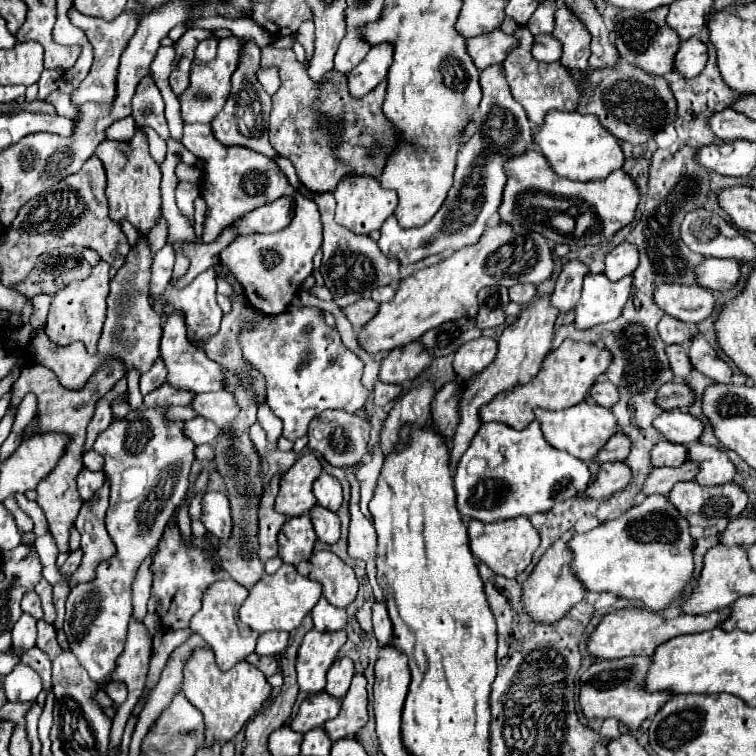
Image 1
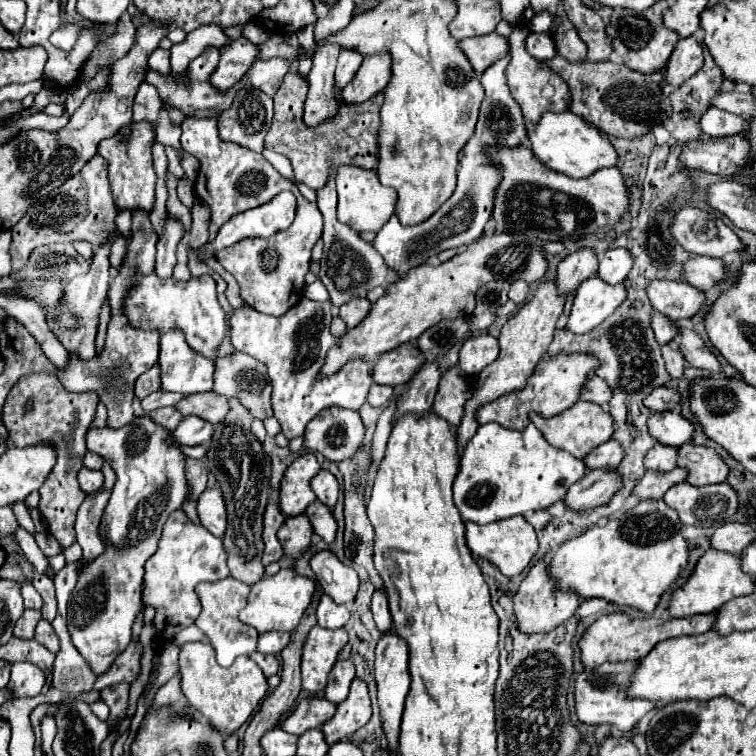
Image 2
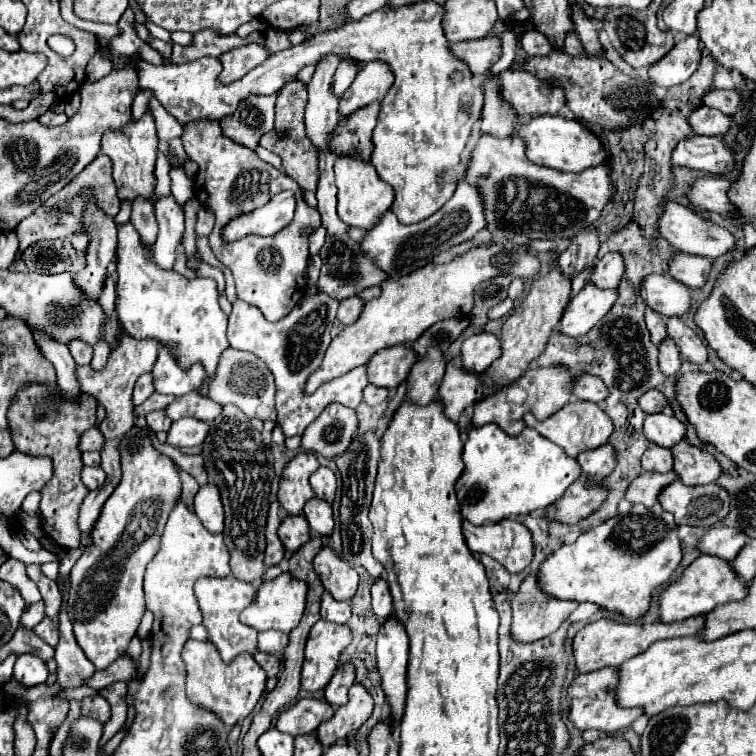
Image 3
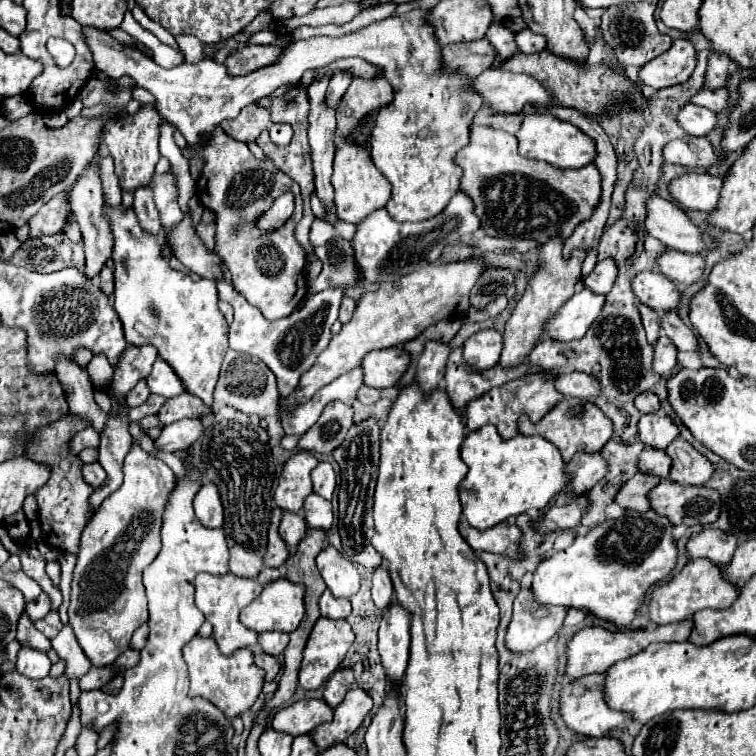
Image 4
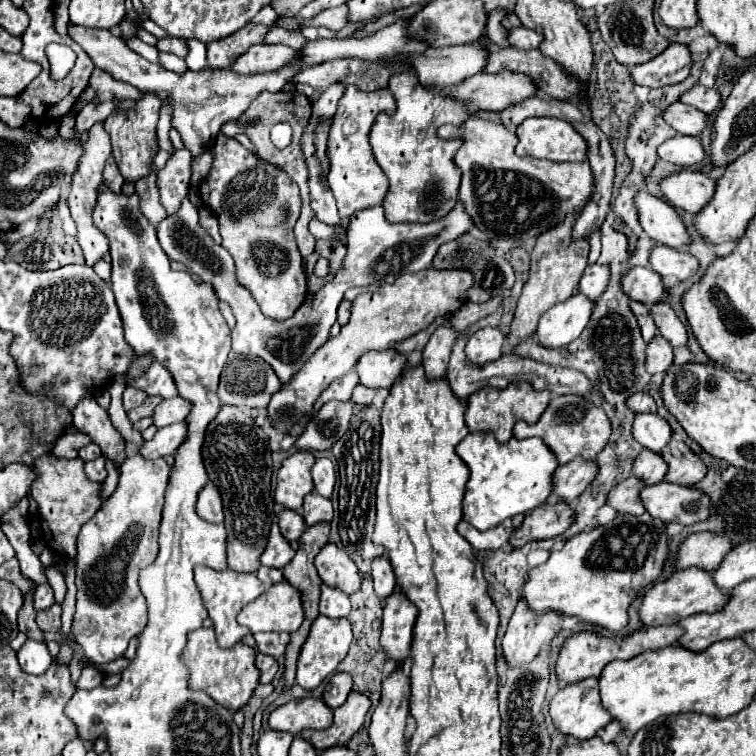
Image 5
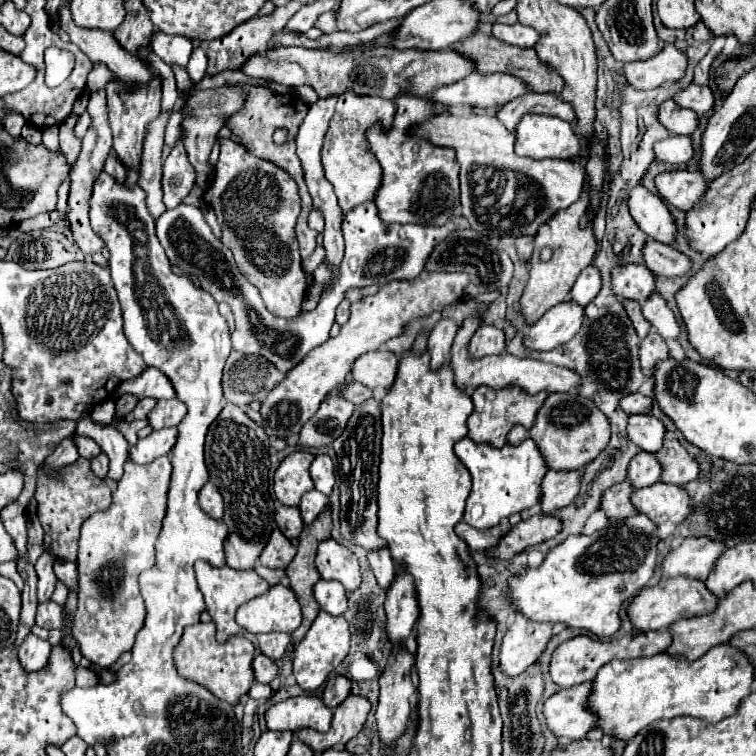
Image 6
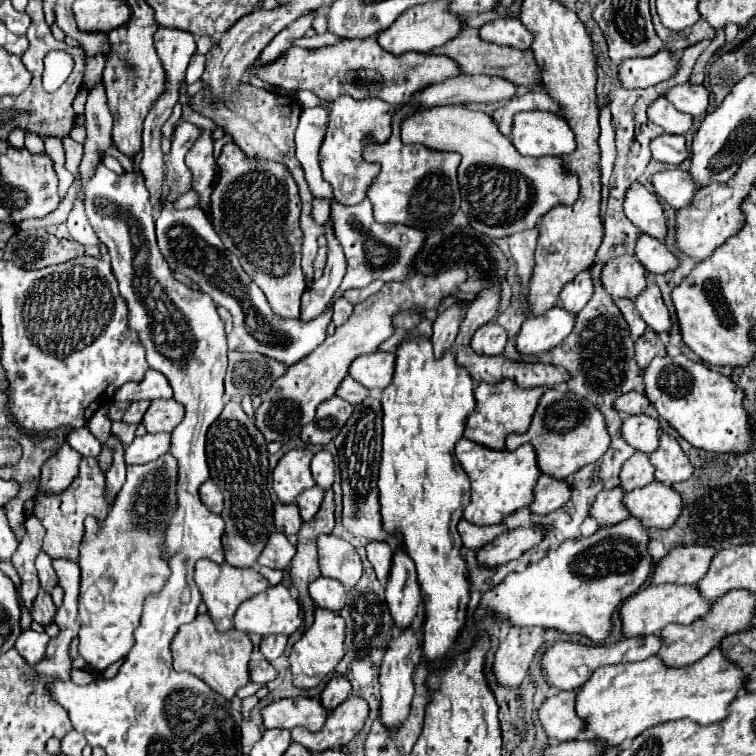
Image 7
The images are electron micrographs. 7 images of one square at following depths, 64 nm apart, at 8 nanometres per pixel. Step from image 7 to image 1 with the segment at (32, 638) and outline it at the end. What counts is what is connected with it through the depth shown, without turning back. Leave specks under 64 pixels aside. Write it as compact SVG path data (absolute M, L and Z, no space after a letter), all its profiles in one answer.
M18 664L10 674L4 676L4 690L10 702L36 700L42 690L42 680L30 666Z

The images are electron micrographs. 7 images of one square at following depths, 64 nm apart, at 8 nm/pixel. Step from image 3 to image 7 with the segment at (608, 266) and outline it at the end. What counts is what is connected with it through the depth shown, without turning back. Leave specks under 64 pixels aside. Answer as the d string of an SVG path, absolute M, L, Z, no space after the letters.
M584 270L562 288L560 306L564 310L568 310L570 314L578 314L586 306L586 302L590 300L592 292L594 292L594 286L590 282L590 274L588 274L588 270Z

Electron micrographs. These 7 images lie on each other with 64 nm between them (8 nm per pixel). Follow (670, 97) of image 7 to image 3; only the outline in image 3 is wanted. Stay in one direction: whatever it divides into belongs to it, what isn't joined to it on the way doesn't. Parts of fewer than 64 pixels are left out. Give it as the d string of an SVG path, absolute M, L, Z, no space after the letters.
M708 90L700 102L722 114L734 114L744 108L744 98L736 90Z

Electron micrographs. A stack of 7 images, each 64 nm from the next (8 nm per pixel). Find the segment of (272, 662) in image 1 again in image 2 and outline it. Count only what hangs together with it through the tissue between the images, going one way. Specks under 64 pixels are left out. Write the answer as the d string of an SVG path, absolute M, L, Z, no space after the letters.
M254 652L252 656L250 656L260 668L262 668L262 672L266 674L266 676L272 676L272 674L276 674L278 672L278 658L276 656L266 656L266 654L262 654L262 652Z

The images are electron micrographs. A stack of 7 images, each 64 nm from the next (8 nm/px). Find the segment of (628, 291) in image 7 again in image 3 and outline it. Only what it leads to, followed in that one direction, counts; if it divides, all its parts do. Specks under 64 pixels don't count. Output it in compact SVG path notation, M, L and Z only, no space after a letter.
M648 274L640 284L640 296L652 310L666 318L682 316L688 312L692 302L690 290L686 286L662 274Z

